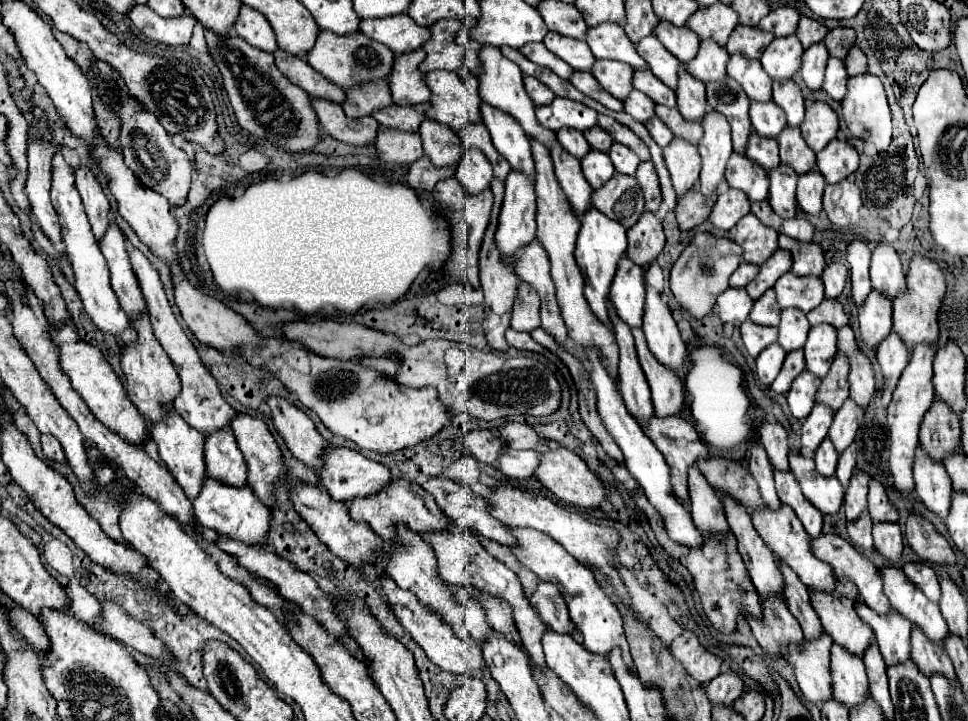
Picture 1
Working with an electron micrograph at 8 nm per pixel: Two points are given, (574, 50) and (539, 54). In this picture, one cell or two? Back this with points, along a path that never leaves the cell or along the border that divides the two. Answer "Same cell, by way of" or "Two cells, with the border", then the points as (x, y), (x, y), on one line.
Two cells, with the border (543, 42), (556, 57), (560, 57), (562, 61), (568, 63), (575, 72)

